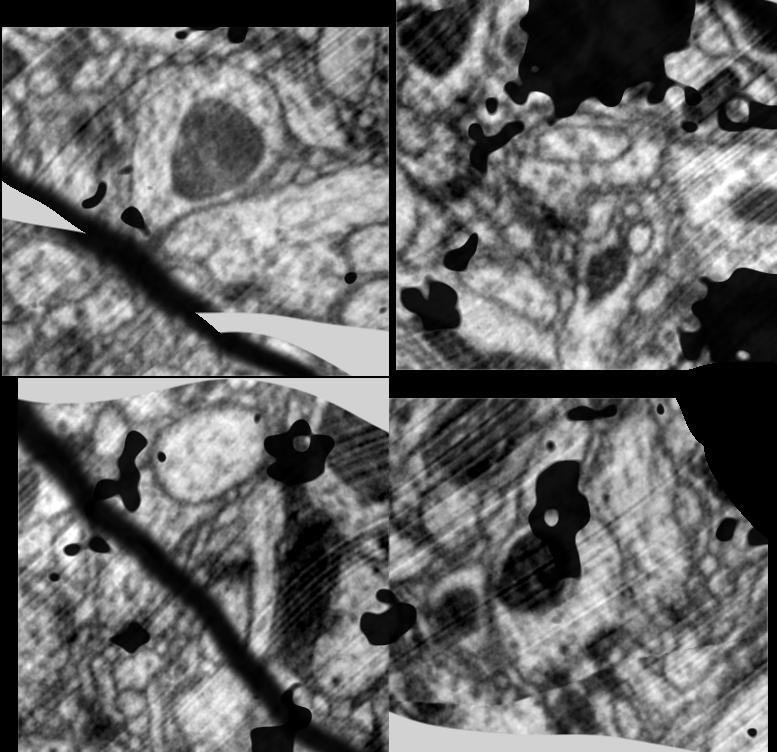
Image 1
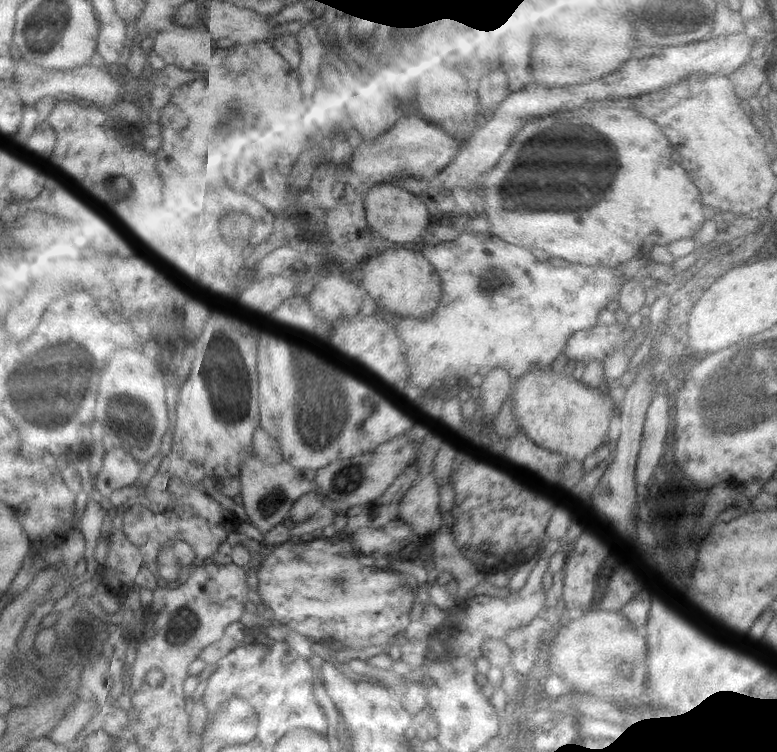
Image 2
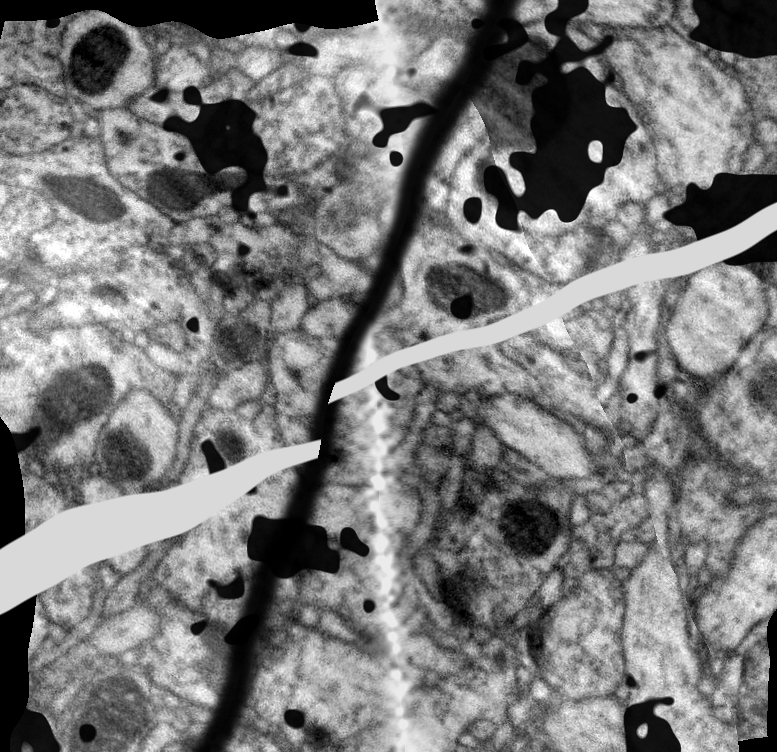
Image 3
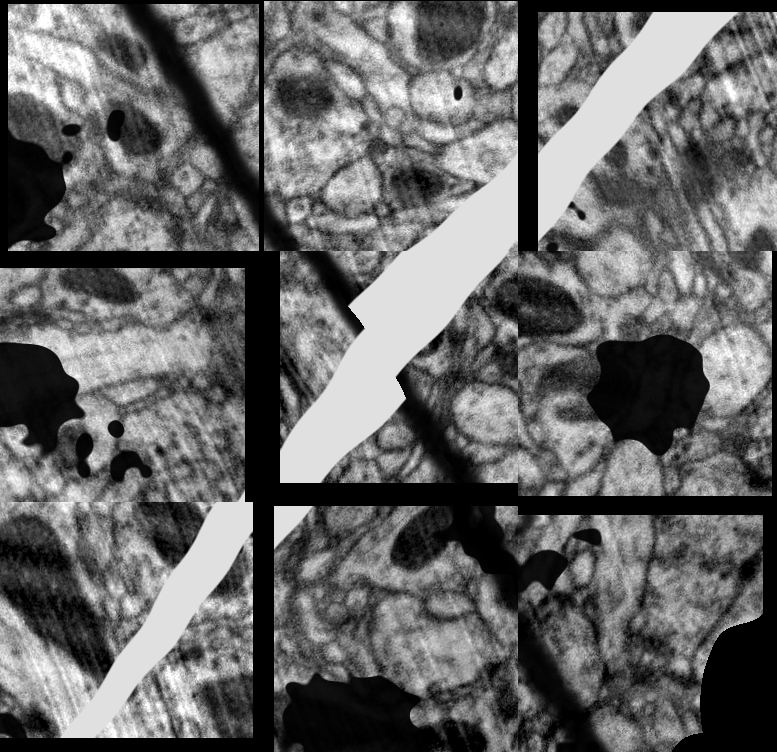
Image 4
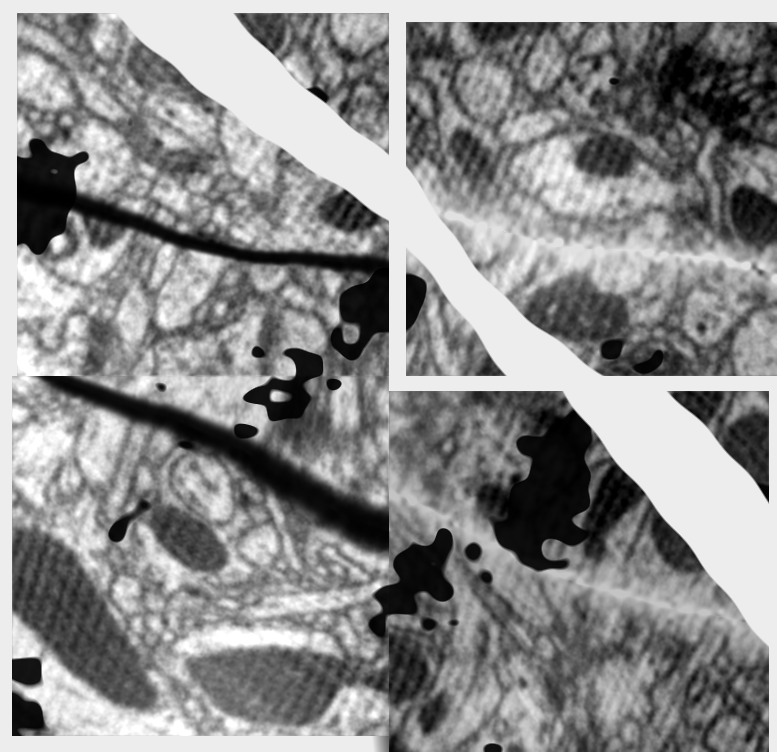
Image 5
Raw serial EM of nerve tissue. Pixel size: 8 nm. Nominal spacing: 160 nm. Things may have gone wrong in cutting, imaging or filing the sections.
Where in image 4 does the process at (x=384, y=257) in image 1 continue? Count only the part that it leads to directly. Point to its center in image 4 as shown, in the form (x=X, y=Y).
(x=355, y=189)

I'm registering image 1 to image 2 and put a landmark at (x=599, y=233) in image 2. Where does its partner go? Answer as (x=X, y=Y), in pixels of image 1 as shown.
(x=557, y=651)

